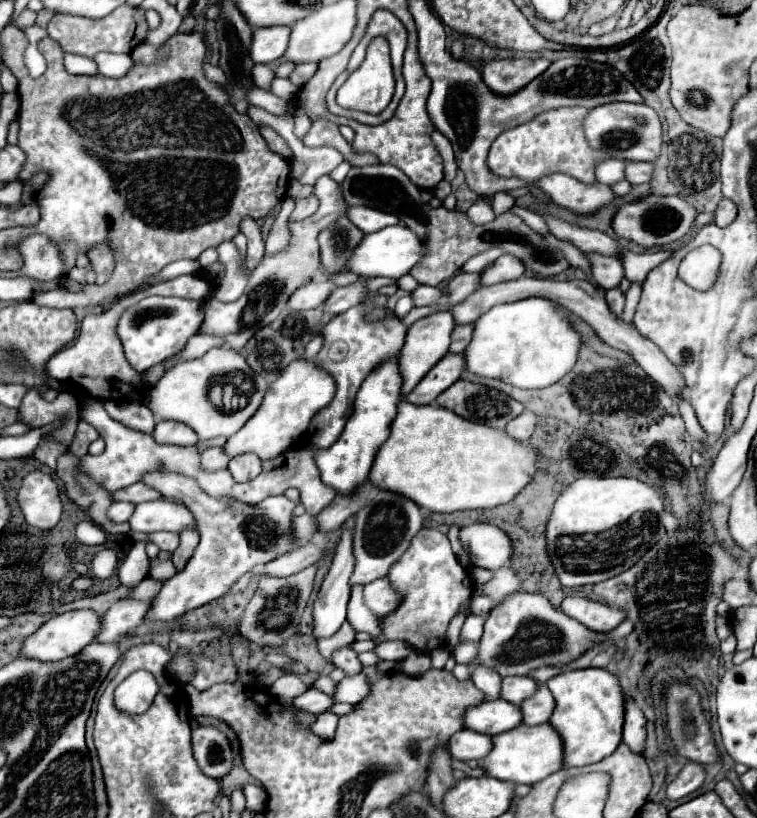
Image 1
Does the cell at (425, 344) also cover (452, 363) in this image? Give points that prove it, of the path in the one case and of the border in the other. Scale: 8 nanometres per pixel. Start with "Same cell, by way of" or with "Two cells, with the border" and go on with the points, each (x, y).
Two cells, with the border (405, 398), (427, 375), (427, 372), (449, 353)

